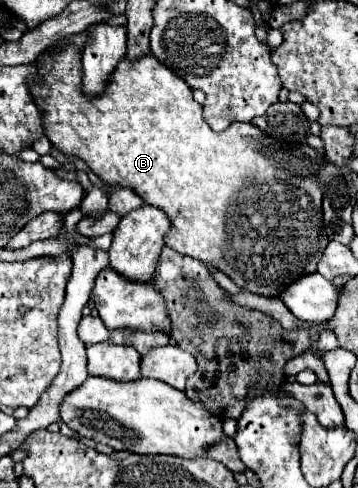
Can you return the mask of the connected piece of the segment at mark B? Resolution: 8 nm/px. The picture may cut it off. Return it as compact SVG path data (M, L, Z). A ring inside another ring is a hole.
M69 45L63 47L61 53L57 51L47 51L41 55L41 63L37 63L37 71L41 81L39 83L29 83L31 91L35 95L35 101L39 103L41 111L43 111L43 131L49 137L49 141L67 155L75 155L79 159L83 159L89 169L99 175L105 183L109 185L123 185L133 189L145 203L155 205L159 209L163 209L169 219L171 219L171 231L164 239L165 244L175 251L179 251L181 255L189 255L195 257L199 261L203 261L205 265L213 265L219 271L223 271L233 283L237 283L243 289L249 289L251 293L263 295L263 297L279 297L291 283L295 283L297 279L311 275L317 271L317 263L321 259L323 249L329 243L329 237L325 235L325 225L323 225L323 211L321 211L321 197L323 197L323 187L317 181L317 151L313 147L309 147L307 143L301 143L299 147L291 147L273 137L265 137L263 131L259 127L255 127L253 123L231 123L223 133L215 133L207 121L203 119L203 107L193 99L193 89L187 87L187 83L183 79L179 79L173 71L163 69L161 63L153 57L147 55L143 59L137 59L135 63L121 59L119 67L115 69L115 73L109 79L109 85L105 89L105 93L101 93L99 97L87 97L81 91L81 53ZM281 181L281 191L261 191L261 187L271 187L273 183Z

